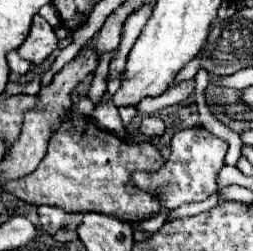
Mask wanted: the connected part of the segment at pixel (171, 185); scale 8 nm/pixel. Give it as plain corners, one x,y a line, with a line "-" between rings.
203,127
181,129
171,139
171,157
157,173
133,173
133,181
143,191
157,191
157,199
167,209
175,209
183,203
205,201
217,191
217,173
225,165
227,141
217,139

